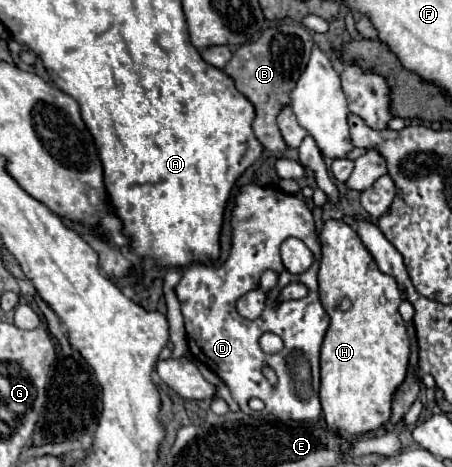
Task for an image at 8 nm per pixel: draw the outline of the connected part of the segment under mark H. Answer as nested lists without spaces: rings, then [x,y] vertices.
[[[326,221],[318,236],[322,245],[322,261],[318,271],[320,301],[330,315],[330,327],[326,331],[320,355],[322,387],[320,401],[324,419],[330,427],[346,431],[350,435],[366,435],[384,427],[392,415],[392,395],[400,387],[409,367],[410,342],[406,335],[404,319],[398,315],[402,293],[396,279],[382,273],[372,255],[362,245],[358,233],[344,221]]]

